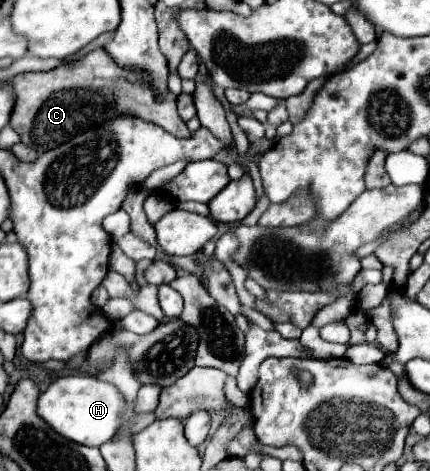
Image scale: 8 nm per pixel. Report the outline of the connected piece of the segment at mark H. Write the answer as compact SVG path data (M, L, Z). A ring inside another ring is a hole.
M66 375L50 383L50 387L38 399L38 415L62 437L82 443L100 447L102 443L110 441L122 423L122 409L126 407L124 395L118 391L116 385L102 381L98 377L86 375Z

